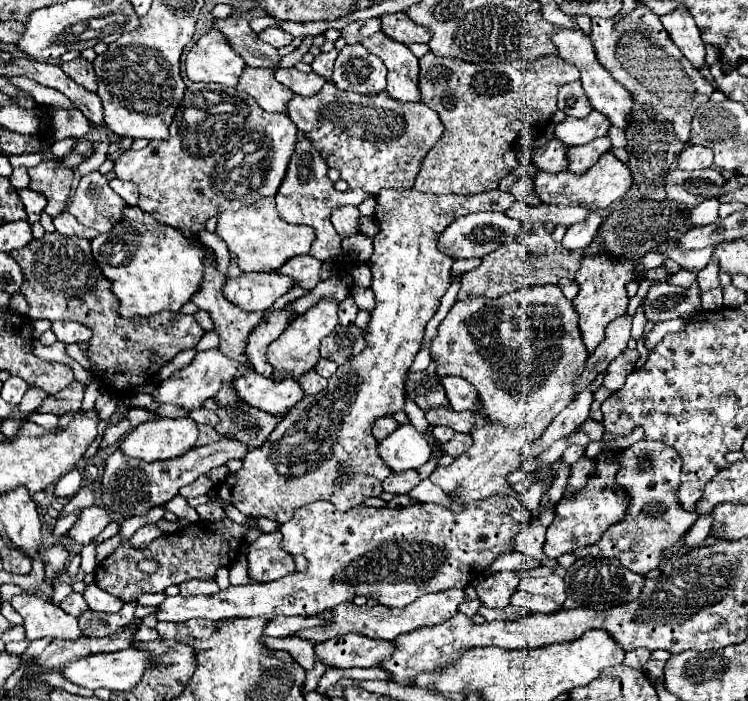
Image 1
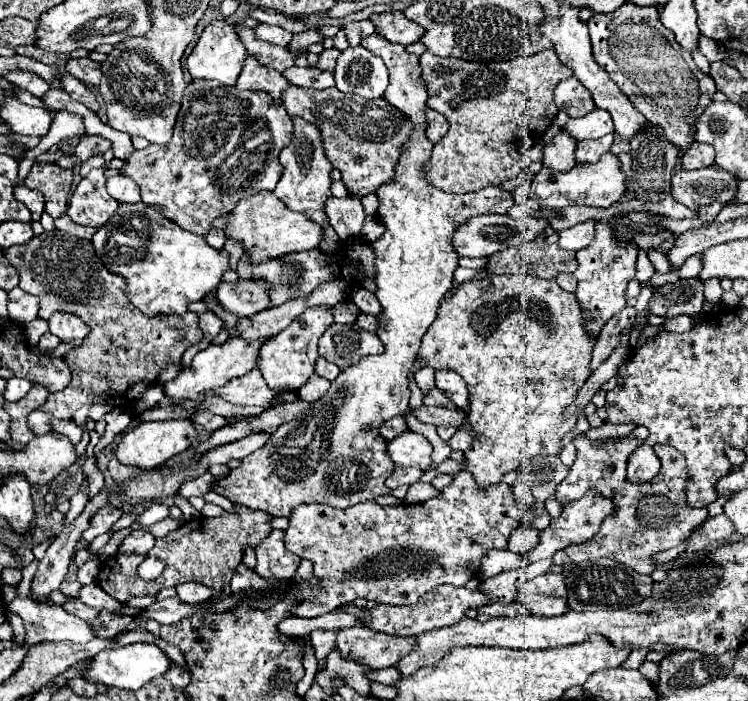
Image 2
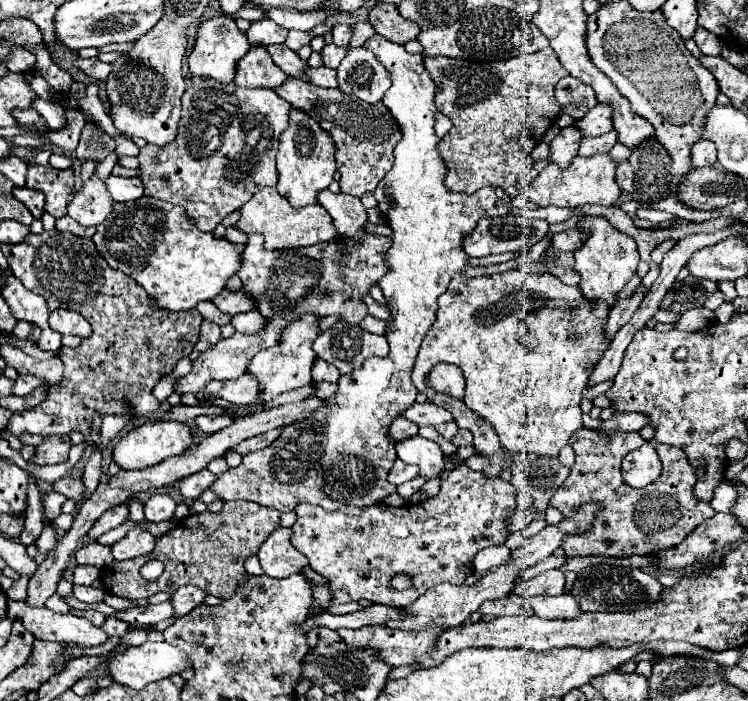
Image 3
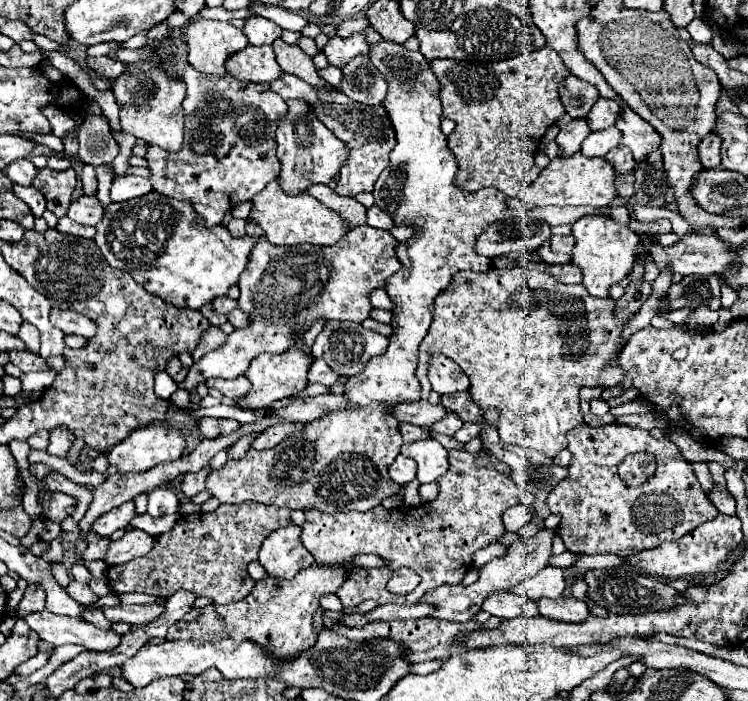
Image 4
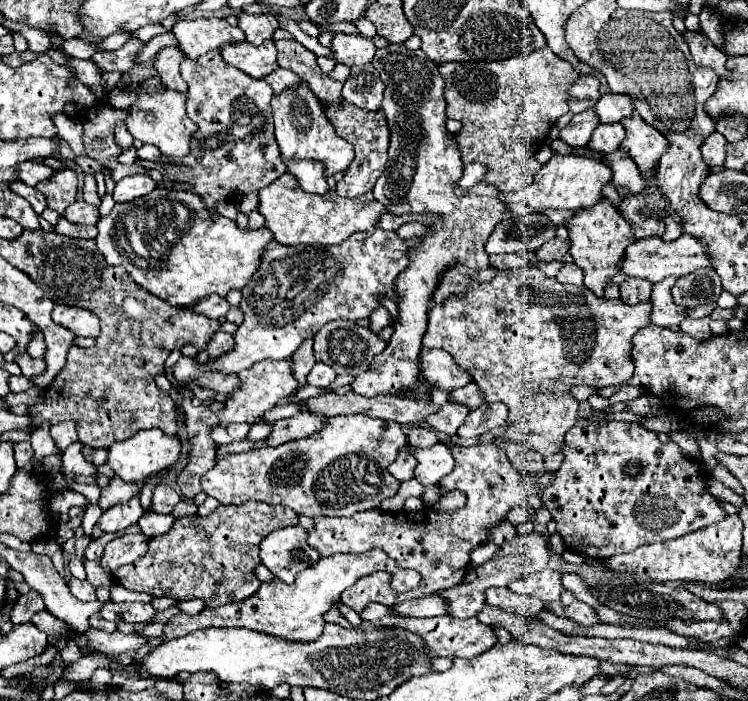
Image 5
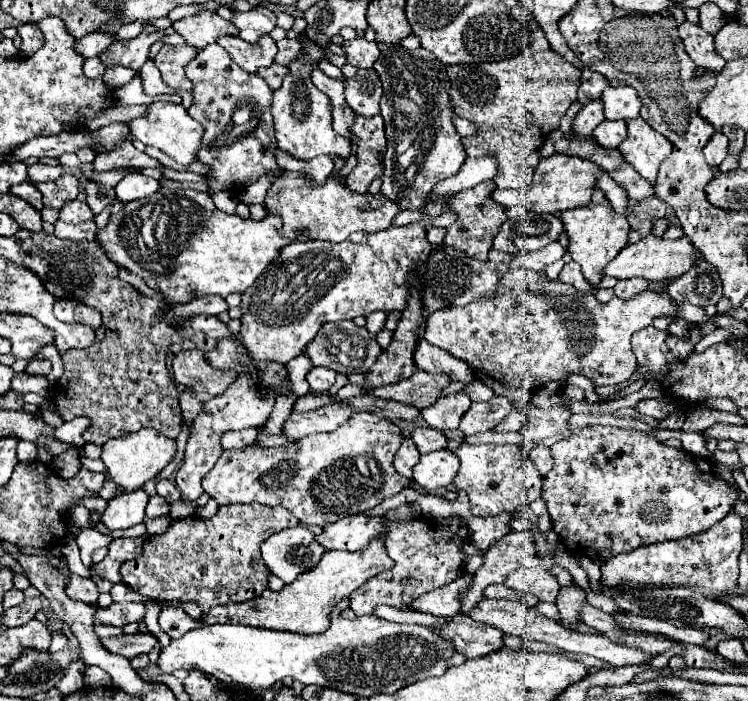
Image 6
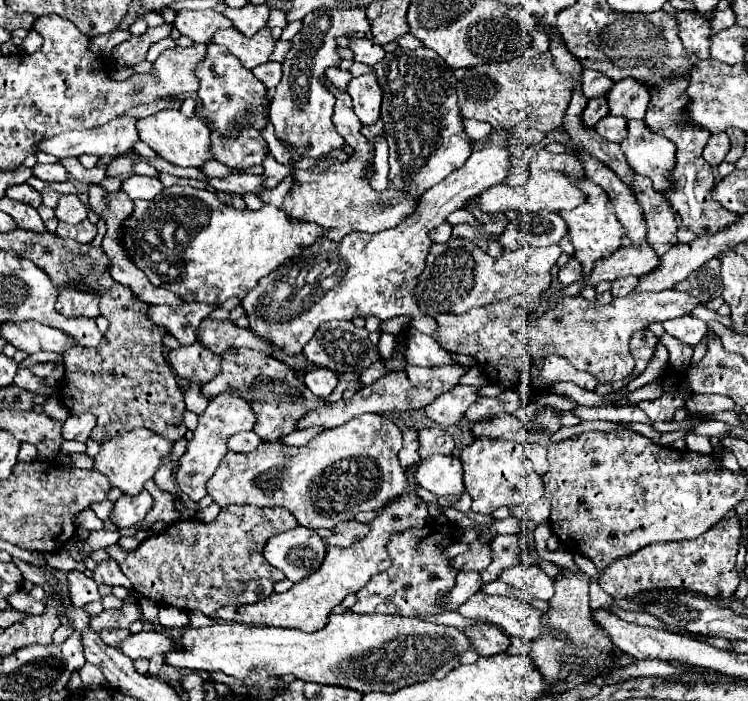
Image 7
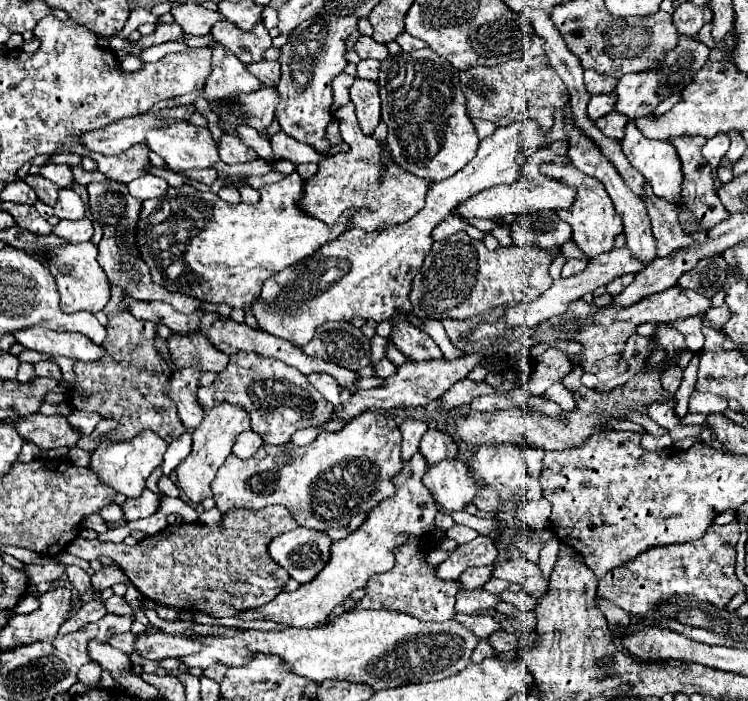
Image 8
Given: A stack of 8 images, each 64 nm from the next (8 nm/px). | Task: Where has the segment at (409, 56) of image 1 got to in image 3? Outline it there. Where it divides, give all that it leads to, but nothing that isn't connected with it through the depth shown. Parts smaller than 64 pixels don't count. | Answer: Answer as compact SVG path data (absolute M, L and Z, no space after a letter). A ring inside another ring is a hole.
M374 34L370 40L366 40L364 48L372 50L374 56L392 74L392 86L384 94L382 102L394 114L404 134L394 150L396 160L392 170L384 176L384 182L380 182L380 186L374 190L378 208L382 210L386 224L392 228L392 246L384 254L384 264L388 266L388 272L378 282L386 306L390 310L390 318L386 320L386 332L384 332L390 344L390 352L386 358L378 358L378 356L366 358L358 370L352 370L350 374L342 374L338 380L336 394L326 398L326 404L322 408L314 410L302 422L298 420L294 424L284 426L280 438L276 438L272 446L246 454L240 466L230 468L222 476L218 476L210 488L226 502L248 500L266 508L276 508L280 512L290 512L302 502L316 504L326 510L340 510L344 506L370 506L396 492L396 486L392 486L386 480L396 460L396 452L394 452L396 440L388 438L388 426L394 418L398 418L406 408L414 404L416 388L410 380L410 374L422 338L432 326L432 322L436 320L436 310L438 310L436 300L440 294L444 294L452 276L468 266L468 256L464 254L464 250L460 250L460 240L464 238L464 234L468 234L468 230L474 230L480 218L506 216L512 210L512 198L502 188L480 188L474 194L454 194L448 192L446 186L442 184L446 166L442 164L442 158L436 154L436 142L440 140L434 134L436 106L432 104L432 98L436 86L428 78L428 72L422 62L422 54L408 54L404 46L392 44L380 34Z

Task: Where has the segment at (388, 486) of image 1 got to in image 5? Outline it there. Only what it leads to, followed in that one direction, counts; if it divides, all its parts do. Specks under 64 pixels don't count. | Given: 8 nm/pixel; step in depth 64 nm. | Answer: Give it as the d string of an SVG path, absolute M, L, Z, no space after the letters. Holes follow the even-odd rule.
M402 448L400 454L398 454L398 458L388 466L388 472L396 480L404 482L404 480L412 480L414 478L414 466L416 466L416 460L412 458L412 454L408 454L406 448Z

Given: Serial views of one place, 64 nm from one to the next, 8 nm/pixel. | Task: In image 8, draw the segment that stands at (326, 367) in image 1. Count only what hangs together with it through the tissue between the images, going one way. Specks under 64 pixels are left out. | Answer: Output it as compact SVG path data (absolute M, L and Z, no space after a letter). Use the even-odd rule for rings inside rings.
M324 372L308 374L308 382L310 382L326 400L330 400L334 406L340 404L340 390L338 390L336 380L334 380L330 374L324 374Z

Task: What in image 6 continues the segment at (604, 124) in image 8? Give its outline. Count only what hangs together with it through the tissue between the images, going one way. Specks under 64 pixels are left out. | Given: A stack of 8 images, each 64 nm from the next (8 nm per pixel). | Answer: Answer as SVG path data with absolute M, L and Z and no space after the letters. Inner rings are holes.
M604 120L592 134L594 142L602 148L618 148L626 138L626 122L624 120Z

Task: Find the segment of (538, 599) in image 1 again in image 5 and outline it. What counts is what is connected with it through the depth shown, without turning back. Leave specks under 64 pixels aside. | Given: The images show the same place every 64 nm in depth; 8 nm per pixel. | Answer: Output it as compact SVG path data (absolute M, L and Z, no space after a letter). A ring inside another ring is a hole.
M556 600L556 602L546 602L544 608L550 610L550 612L554 612L556 616L568 618L568 620L572 620L572 622L576 622L576 624L582 624L582 626L600 624L600 618L596 616L596 612L594 612L588 604L584 604L584 602L580 602L580 600L574 600L570 606L564 606L560 600Z

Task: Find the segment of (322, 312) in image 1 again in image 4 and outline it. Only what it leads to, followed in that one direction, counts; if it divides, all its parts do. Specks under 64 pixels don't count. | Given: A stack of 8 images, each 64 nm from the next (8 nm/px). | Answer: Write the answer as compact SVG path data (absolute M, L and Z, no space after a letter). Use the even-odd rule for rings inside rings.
M294 334L296 344L292 348L288 348L282 354L260 354L252 360L250 368L246 370L246 378L252 382L252 390L248 392L248 398L240 398L238 408L240 410L266 410L272 402L282 400L286 396L292 396L296 392L300 392L306 384L308 384L308 368L312 364L312 356L304 350L302 344L302 334Z

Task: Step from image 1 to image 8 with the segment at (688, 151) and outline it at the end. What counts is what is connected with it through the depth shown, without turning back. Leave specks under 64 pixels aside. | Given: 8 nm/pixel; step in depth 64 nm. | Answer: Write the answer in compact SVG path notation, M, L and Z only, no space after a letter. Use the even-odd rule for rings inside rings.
M716 134L714 138L710 138L704 148L702 148L702 156L708 160L708 164L712 168L718 168L720 160L724 158L724 154L728 152L730 146L730 138L726 134Z

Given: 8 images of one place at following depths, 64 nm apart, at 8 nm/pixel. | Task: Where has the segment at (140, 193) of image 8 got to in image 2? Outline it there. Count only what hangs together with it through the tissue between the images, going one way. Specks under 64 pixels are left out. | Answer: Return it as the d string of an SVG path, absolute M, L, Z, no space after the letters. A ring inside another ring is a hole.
M114 176L106 180L108 192L118 200L118 202L126 202L126 204L136 204L140 202L140 188L136 186L136 182L132 182L130 178L124 176Z

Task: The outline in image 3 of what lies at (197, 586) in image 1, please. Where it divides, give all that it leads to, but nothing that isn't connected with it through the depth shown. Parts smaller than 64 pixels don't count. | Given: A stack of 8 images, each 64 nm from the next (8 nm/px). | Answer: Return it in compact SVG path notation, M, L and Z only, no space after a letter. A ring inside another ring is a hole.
M180 586L174 594L172 594L172 604L176 606L176 620L182 616L182 614L188 614L196 604L202 604L204 598L208 596L208 592L204 592L202 588L196 588L196 586Z

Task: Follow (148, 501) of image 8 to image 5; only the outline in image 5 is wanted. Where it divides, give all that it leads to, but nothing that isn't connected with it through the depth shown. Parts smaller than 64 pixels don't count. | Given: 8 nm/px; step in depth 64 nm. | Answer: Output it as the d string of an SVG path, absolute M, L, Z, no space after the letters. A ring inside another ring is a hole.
M136 496L136 498L130 498L128 502L122 502L120 506L112 506L112 510L106 510L98 520L98 528L102 532L120 532L120 530L136 524L142 514L144 512L142 512L140 500Z

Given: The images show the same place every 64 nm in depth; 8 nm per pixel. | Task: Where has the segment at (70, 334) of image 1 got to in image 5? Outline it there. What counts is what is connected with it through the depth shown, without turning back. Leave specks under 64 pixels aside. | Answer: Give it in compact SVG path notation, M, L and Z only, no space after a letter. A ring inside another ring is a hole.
M56 306L52 310L52 320L58 326L64 326L66 330L72 330L72 334L76 334L76 336L92 336L92 338L96 338L100 334L100 320L88 310Z

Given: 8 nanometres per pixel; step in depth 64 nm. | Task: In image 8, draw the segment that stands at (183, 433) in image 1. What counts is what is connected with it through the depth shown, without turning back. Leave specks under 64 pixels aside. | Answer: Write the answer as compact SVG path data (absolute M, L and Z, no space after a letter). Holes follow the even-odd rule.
M144 430L142 434L134 436L132 440L102 442L94 452L90 452L92 454L90 468L98 474L98 478L104 484L112 486L116 492L124 494L126 498L138 498L140 492L146 488L146 478L154 472L156 466L160 466L166 448L168 448L168 444L158 434Z

